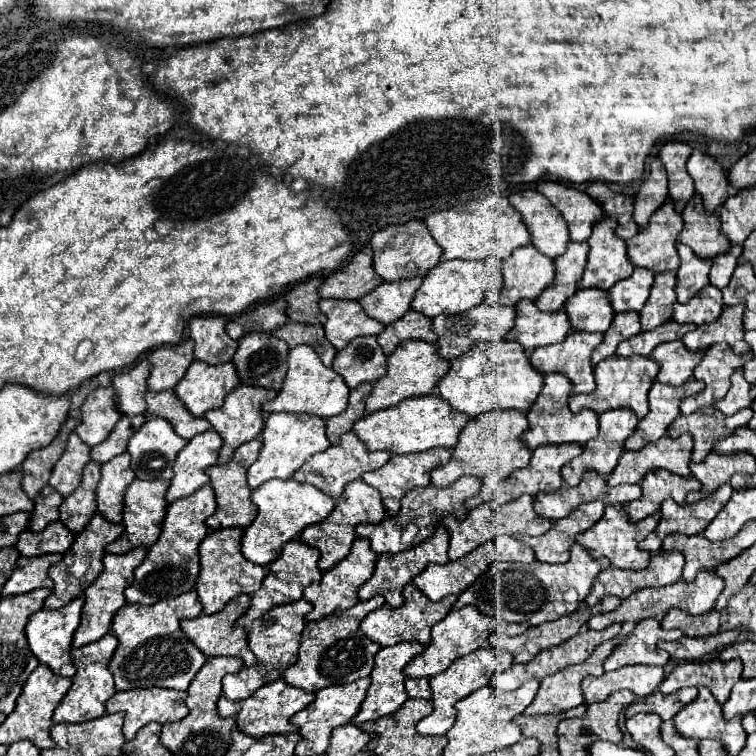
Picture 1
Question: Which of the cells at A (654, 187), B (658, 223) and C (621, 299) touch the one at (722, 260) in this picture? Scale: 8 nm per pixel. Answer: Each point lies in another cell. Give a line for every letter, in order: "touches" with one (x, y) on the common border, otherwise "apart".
A: apart
B: apart
C: apart

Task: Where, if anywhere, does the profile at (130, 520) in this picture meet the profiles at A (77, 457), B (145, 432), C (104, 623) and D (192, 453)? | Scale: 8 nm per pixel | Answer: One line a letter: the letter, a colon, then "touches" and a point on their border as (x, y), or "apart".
A: apart
B: touches (152, 479)
C: touches (128, 551)
D: touches (166, 492)

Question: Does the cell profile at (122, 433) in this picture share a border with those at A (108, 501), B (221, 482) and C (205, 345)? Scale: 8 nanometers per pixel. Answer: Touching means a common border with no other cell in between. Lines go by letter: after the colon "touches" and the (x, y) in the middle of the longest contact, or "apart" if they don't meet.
A: touches (114, 457)
B: apart
C: apart

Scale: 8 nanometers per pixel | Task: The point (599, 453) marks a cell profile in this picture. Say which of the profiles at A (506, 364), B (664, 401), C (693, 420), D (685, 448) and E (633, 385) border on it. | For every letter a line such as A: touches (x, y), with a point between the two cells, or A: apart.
A: apart
B: touches (631, 434)
C: apart
D: touches (616, 463)
E: touches (623, 407)

